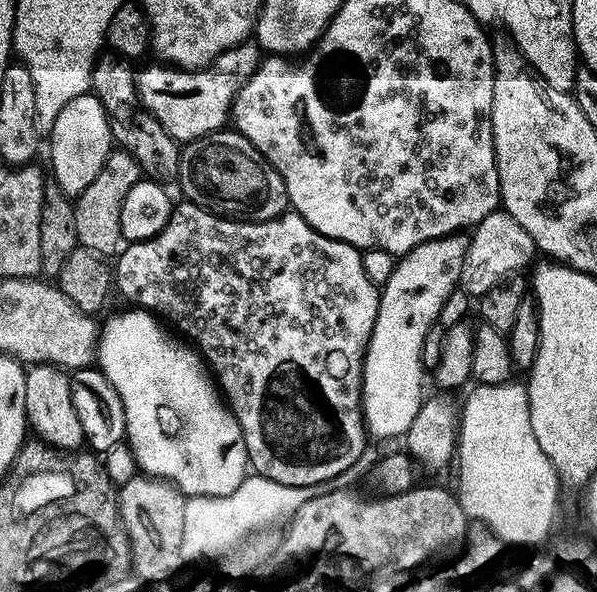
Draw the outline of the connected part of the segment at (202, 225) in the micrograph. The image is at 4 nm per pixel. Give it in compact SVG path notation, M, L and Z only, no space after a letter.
M182 200L174 204L173 214L167 219L167 227L163 227L159 235L146 241L126 244L116 254L115 289L129 300L130 306L144 309L172 326L182 338L192 342L201 354L223 394L225 404L239 423L252 472L287 487L307 488L350 469L367 446L365 418L361 415L361 369L365 366L365 352L375 327L381 294L379 286L367 279L361 254L362 250L356 245L337 241L334 237L324 237L292 211L282 213L273 221L235 221L218 217L215 213L208 213L203 207Z

